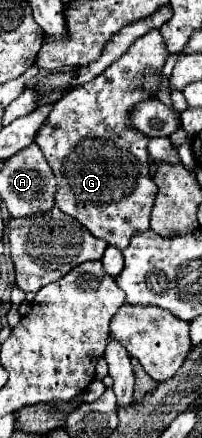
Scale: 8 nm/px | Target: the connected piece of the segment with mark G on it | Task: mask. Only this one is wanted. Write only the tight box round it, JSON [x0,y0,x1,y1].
[36,30,166,250]

